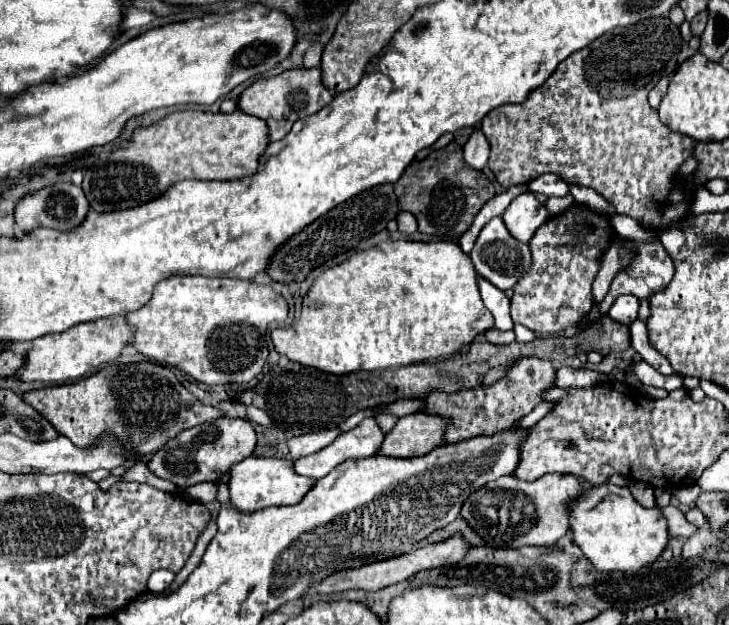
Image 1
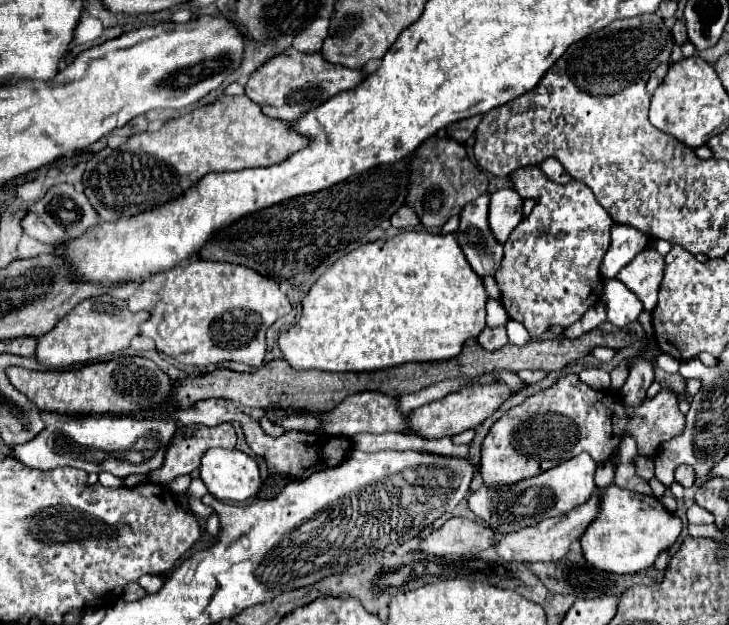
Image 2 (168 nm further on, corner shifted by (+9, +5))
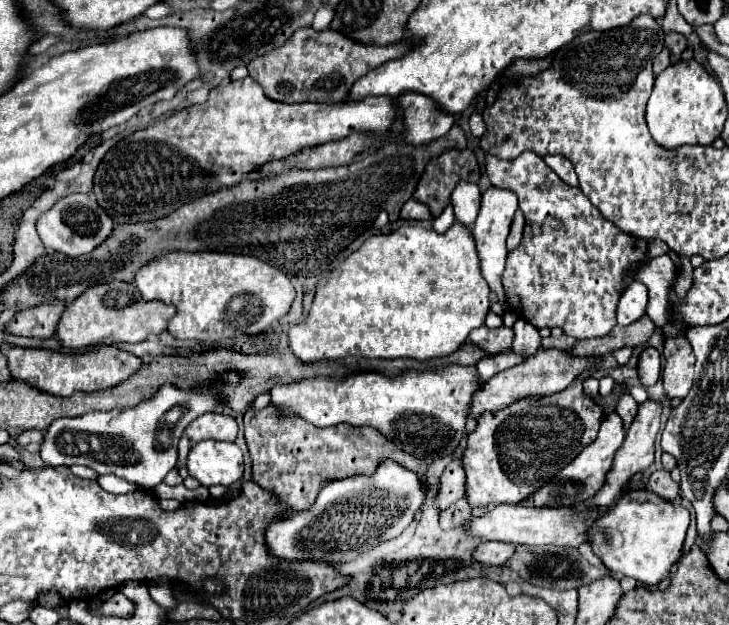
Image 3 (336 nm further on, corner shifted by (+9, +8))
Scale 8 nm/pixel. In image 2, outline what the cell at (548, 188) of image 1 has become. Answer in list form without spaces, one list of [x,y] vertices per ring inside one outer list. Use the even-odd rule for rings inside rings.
[[[546,159],[544,163],[540,163],[540,169],[550,181],[560,183],[560,185],[564,185],[564,183],[568,183],[572,179],[556,159]]]

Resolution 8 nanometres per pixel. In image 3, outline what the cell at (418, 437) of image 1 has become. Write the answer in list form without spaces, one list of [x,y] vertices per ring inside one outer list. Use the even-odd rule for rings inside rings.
[[[540,348],[536,354],[532,354],[522,364],[492,376],[478,390],[478,394],[474,394],[472,410],[470,410],[468,418],[478,418],[486,410],[490,410],[490,412],[500,410],[504,406],[510,406],[510,402],[516,402],[516,400],[522,400],[522,398],[528,398],[528,396],[536,396],[536,394],[546,396],[546,394],[560,392],[566,386],[570,386],[582,372],[586,372],[588,368],[594,368],[600,362],[602,362],[602,358],[574,358],[568,350],[558,350],[558,348],[544,350],[544,348]]]

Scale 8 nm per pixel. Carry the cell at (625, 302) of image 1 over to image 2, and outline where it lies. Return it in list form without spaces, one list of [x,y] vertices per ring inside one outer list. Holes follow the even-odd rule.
[[[606,279],[602,299],[606,303],[608,321],[616,327],[624,327],[638,319],[640,311],[644,309],[640,299],[618,279]]]

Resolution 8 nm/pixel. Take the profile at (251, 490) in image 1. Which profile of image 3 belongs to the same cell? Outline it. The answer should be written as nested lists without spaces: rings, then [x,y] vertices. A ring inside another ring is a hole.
[[[196,442],[188,450],[186,468],[188,474],[206,488],[216,484],[230,486],[244,474],[242,450],[230,442]]]

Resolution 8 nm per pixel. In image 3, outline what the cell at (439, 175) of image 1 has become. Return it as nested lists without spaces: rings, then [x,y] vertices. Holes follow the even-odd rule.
[[[446,150],[444,154],[432,158],[416,186],[414,198],[424,202],[434,216],[438,216],[446,204],[450,204],[450,194],[460,180],[478,182],[480,172],[472,150]]]

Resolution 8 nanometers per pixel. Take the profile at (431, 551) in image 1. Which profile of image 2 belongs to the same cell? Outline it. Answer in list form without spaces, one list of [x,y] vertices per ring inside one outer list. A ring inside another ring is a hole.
[[[452,517],[440,529],[434,529],[428,537],[420,539],[414,549],[422,549],[432,555],[478,555],[490,547],[492,535],[494,531],[486,525]]]

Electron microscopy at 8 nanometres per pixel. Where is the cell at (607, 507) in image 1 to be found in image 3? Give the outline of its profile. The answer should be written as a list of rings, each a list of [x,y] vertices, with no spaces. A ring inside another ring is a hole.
[[[634,490],[624,494],[612,510],[592,524],[588,540],[610,572],[634,578],[644,586],[658,586],[670,576],[670,568],[682,556],[688,524],[690,512],[684,506],[664,500],[650,490]]]

